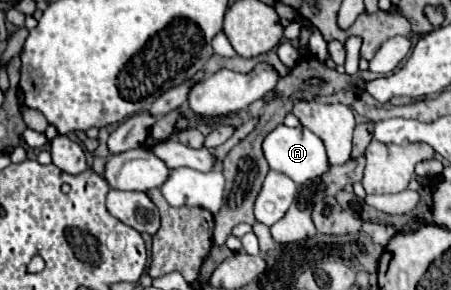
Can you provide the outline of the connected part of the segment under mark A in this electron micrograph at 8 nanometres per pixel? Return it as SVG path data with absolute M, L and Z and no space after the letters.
M279 125L275 127L263 141L263 151L267 157L267 163L273 171L283 173L287 177L291 177L297 185L303 185L311 179L321 177L327 169L329 169L329 159L327 159L327 149L323 145L323 141L311 133L307 127L287 127L287 125Z

